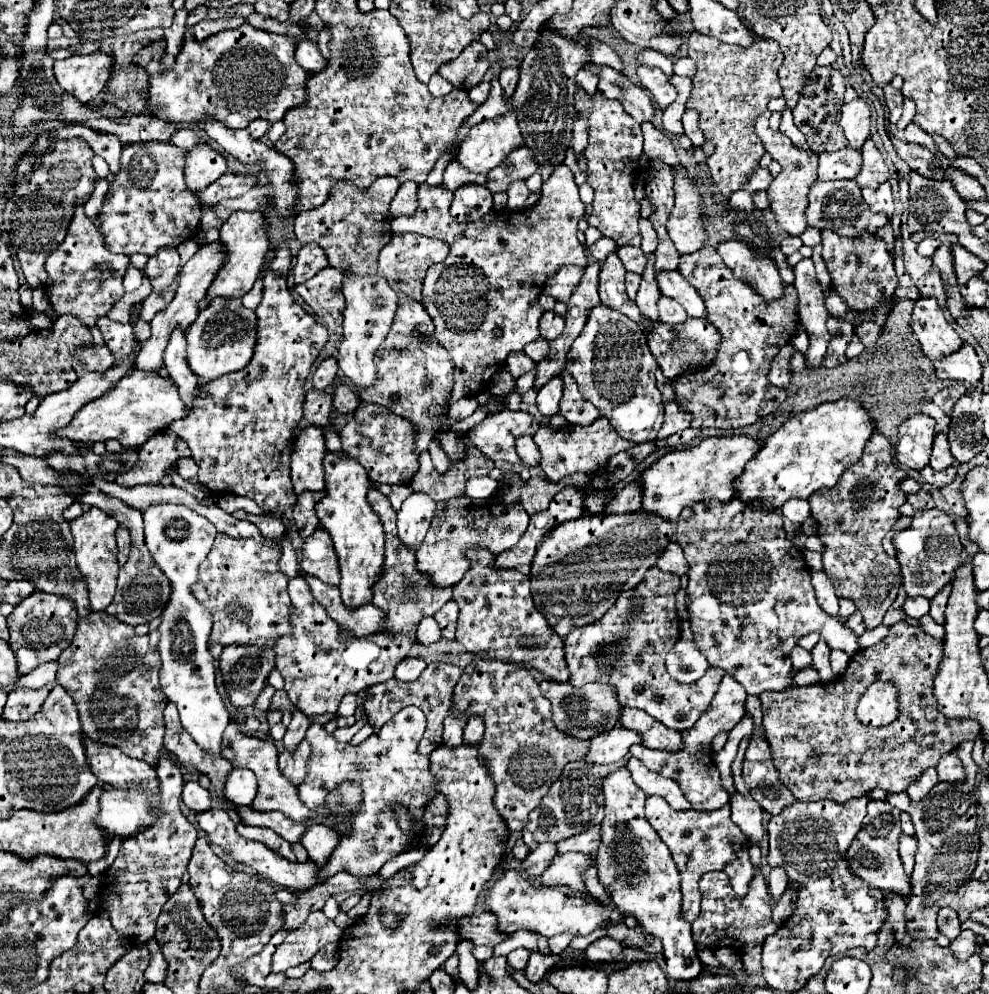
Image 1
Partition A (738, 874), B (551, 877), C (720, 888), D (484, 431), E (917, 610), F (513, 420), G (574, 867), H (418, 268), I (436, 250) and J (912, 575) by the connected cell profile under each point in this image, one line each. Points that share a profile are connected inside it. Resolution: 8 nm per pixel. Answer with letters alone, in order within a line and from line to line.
A
B G
C
D F
E
H I
J

